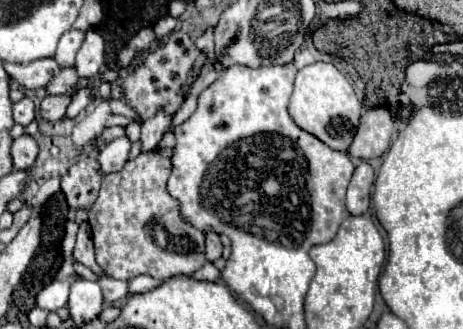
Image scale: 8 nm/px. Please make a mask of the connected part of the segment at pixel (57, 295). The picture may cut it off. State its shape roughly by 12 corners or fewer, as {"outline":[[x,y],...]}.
{"outline":[[52,282],[36,296],[36,306],[56,312],[66,306],[66,282]]}

